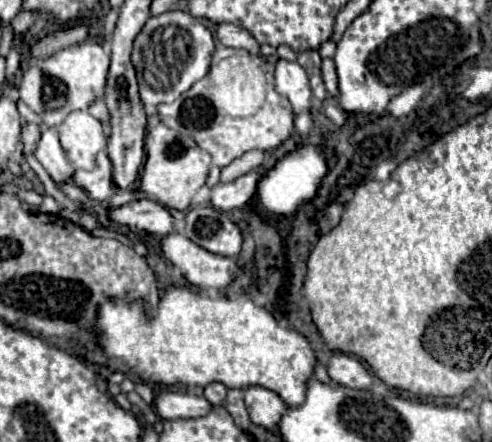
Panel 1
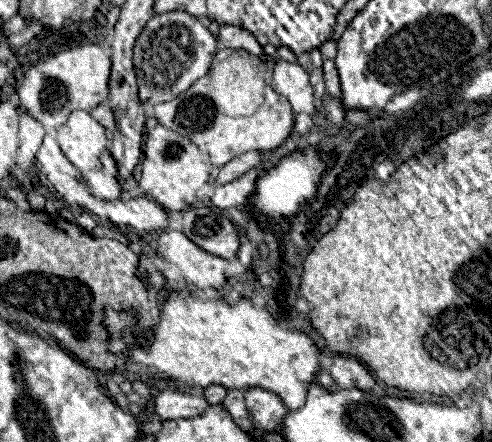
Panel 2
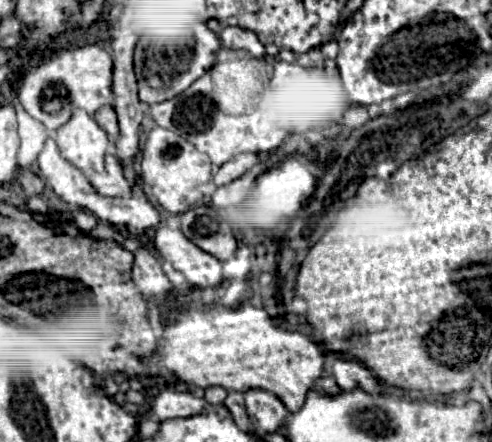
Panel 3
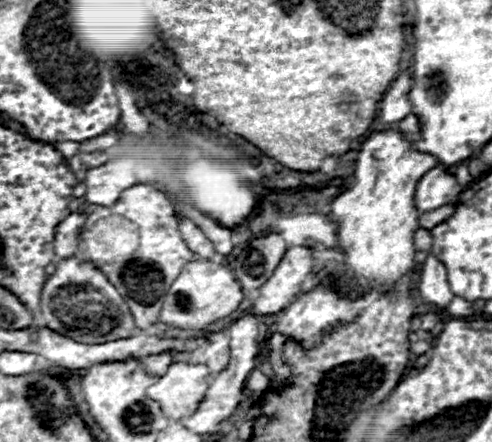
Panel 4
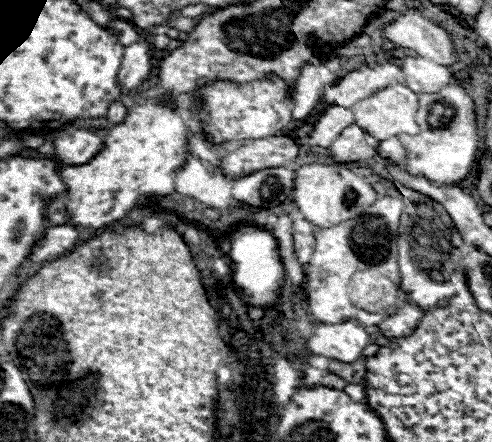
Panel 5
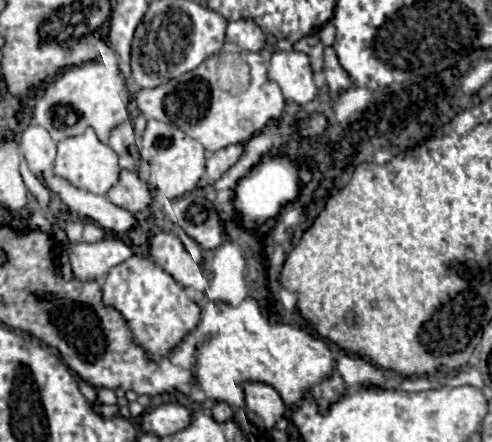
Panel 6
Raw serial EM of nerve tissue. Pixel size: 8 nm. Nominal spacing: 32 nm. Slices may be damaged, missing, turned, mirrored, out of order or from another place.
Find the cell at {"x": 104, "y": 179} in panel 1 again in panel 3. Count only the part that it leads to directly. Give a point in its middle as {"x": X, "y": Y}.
{"x": 113, "y": 182}

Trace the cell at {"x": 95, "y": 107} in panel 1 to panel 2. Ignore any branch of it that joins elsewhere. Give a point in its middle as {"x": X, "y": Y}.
{"x": 103, "y": 114}

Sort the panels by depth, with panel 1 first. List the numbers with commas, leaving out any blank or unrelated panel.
1, 2, 3, 4, 5, 6

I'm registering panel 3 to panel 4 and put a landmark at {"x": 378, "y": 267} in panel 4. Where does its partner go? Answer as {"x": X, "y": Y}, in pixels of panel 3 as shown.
{"x": 191, "y": 350}

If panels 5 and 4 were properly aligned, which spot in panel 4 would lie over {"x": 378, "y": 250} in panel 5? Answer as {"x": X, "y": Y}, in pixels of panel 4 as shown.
{"x": 130, "y": 277}

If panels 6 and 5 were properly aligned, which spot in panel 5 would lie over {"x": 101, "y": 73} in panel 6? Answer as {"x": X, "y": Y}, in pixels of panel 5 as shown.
{"x": 455, "y": 169}

